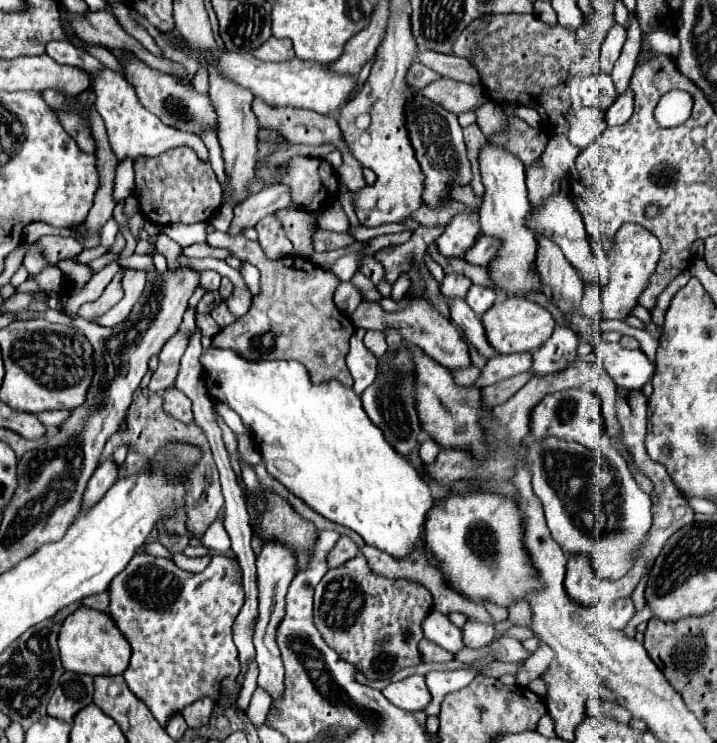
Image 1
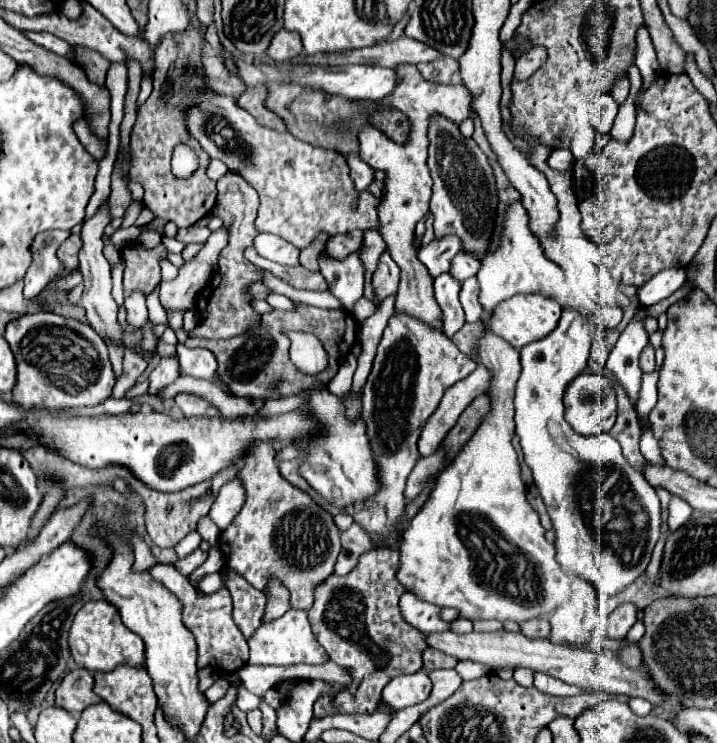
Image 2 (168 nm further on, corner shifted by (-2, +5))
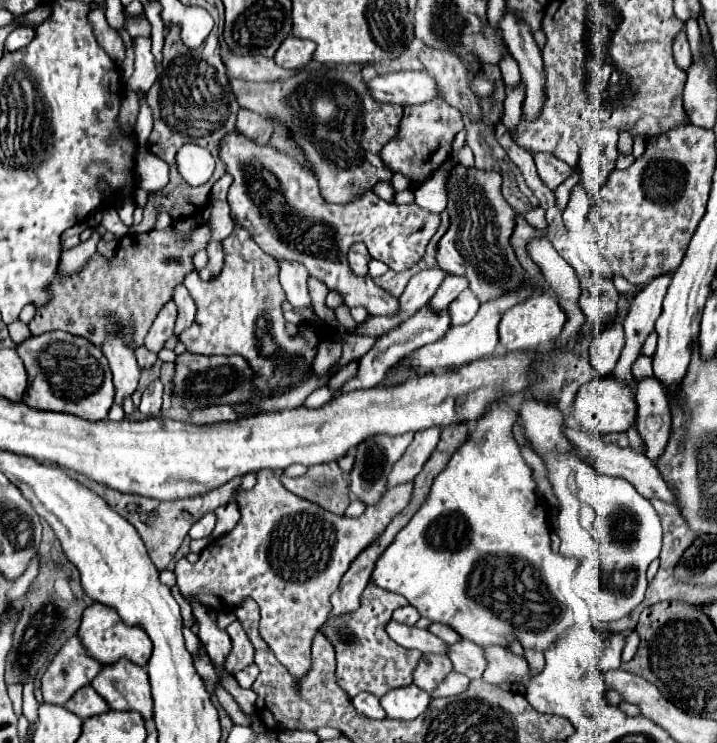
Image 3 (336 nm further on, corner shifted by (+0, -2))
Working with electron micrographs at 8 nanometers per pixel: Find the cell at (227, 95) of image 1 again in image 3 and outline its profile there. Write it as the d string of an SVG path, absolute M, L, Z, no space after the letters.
M240 223L234 225L234 231L230 237L222 241L224 249L224 267L220 275L212 281L202 281L196 271L188 273L184 277L184 285L190 291L198 311L196 319L190 329L186 329L180 339L186 345L186 351L190 353L202 353L202 355L232 355L240 353L250 361L250 365L260 373L260 385L296 385L304 371L312 365L316 349L308 349L304 345L304 339L298 335L296 325L286 325L286 319L282 317L280 303L286 299L284 289L278 281L278 265L276 259L266 255L254 241L248 229L244 229Z

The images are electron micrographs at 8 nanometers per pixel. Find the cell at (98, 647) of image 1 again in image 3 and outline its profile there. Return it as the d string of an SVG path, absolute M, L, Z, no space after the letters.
M94 603L84 611L82 623L78 627L80 643L84 645L88 657L96 659L100 665L112 665L120 659L128 659L140 667L144 667L152 653L152 643L148 641L148 635L142 629L132 629L124 625L114 609L108 609L106 605Z

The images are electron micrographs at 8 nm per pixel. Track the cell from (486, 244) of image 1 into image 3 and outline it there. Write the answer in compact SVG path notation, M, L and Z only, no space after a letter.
M448 275L448 277L442 281L440 289L436 291L436 297L432 297L430 305L432 305L436 311L440 311L440 309L448 307L450 301L454 301L466 287L468 287L468 279L466 279L464 275Z

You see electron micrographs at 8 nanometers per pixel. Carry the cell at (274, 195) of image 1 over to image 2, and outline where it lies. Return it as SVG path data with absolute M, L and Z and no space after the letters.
M224 228L212 232L200 254L180 268L178 278L172 282L162 282L158 296L166 312L174 312L174 310L186 312L196 308L196 300L202 294L202 290L208 286L216 270L218 254L226 246L226 240L228 236Z

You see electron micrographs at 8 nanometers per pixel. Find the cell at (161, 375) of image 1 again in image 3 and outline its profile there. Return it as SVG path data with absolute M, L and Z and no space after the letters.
M160 379L152 381L152 383L144 389L144 393L142 393L142 403L140 403L140 407L138 407L140 413L142 413L142 415L148 415L148 417L158 415L158 413L160 413L160 407L162 407L162 393L164 393L164 387L162 387Z

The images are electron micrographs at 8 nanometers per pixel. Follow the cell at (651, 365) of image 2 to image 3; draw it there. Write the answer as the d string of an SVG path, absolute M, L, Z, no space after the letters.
M646 377L636 385L638 403L638 433L644 437L648 457L654 461L662 451L670 435L670 409L664 385L656 377Z

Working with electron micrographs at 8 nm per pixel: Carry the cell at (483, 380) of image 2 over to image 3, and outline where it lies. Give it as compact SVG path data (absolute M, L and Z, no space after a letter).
M432 427L432 429L424 429L424 431L416 433L416 437L414 437L412 445L406 449L404 457L394 465L394 469L388 477L388 487L406 483L406 481L414 481L414 477L422 471L422 465L428 461L428 457L436 449L438 439L440 439L440 427Z

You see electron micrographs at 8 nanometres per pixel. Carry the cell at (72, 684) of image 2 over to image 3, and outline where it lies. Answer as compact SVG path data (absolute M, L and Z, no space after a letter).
M84 685L84 689L78 689L64 705L68 711L72 711L74 715L78 715L80 719L86 719L86 717L92 717L92 715L100 715L100 713L106 713L108 711L108 705L106 701L90 687L90 685Z

